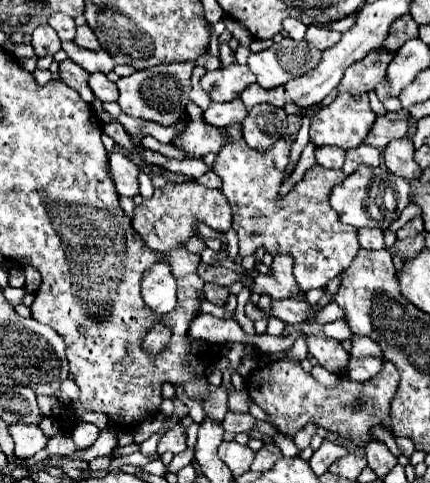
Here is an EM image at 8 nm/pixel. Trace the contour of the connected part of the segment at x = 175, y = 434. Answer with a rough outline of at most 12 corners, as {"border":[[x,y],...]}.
{"border":[[176,425],[160,437],[158,453],[186,449],[186,427]]}

